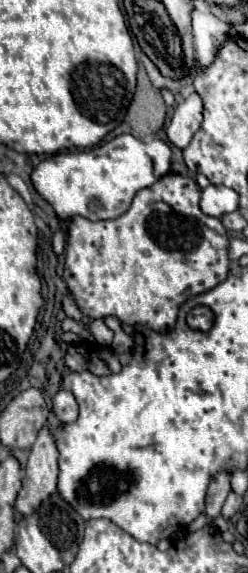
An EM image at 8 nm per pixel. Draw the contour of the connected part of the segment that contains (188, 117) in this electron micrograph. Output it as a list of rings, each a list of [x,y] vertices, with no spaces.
[[[192,93],[188,99],[184,99],[170,121],[170,127],[166,129],[168,141],[174,143],[178,149],[186,149],[194,133],[202,125],[202,101],[198,93]]]

